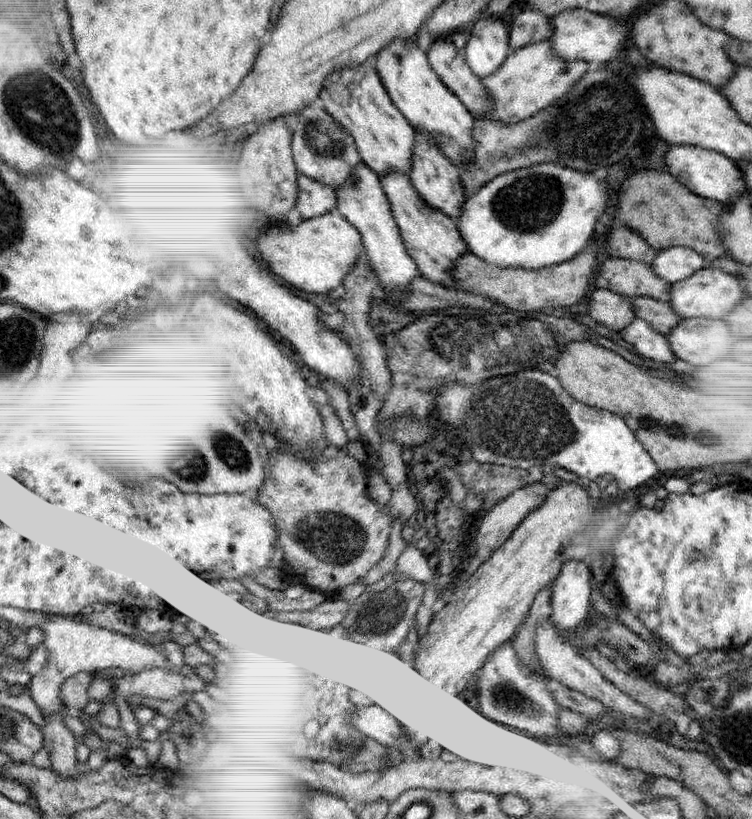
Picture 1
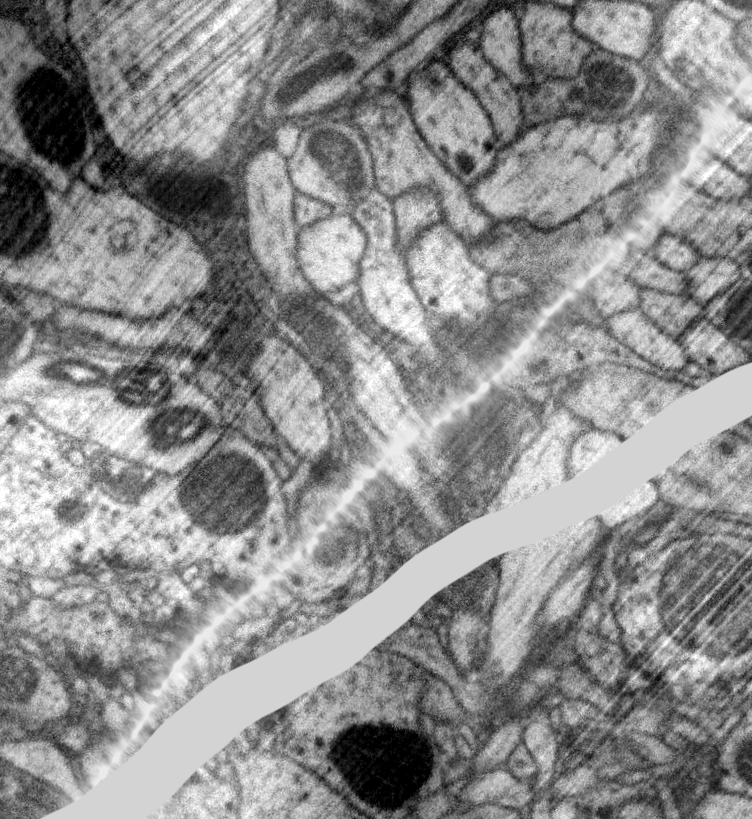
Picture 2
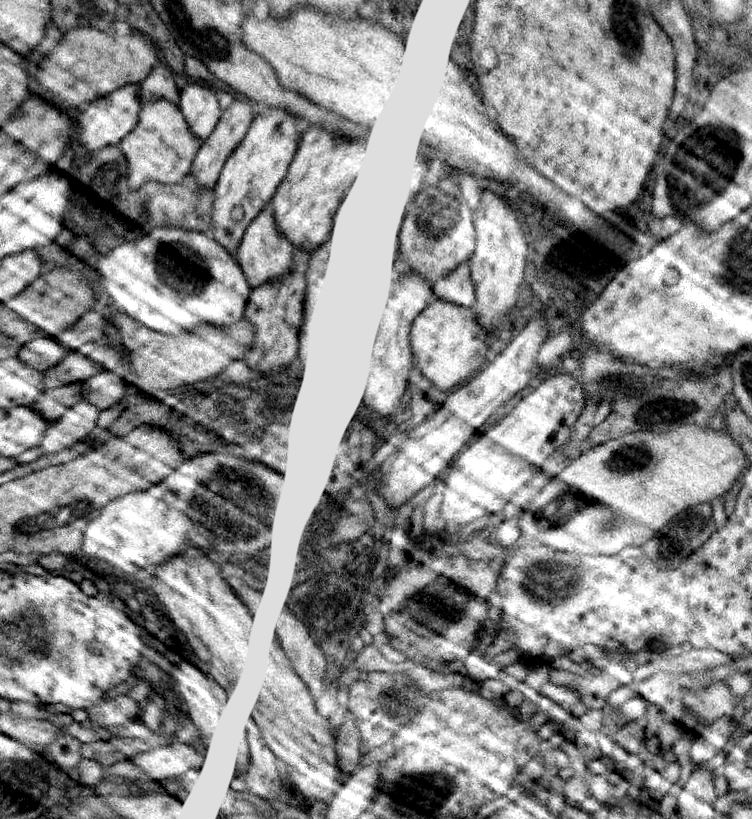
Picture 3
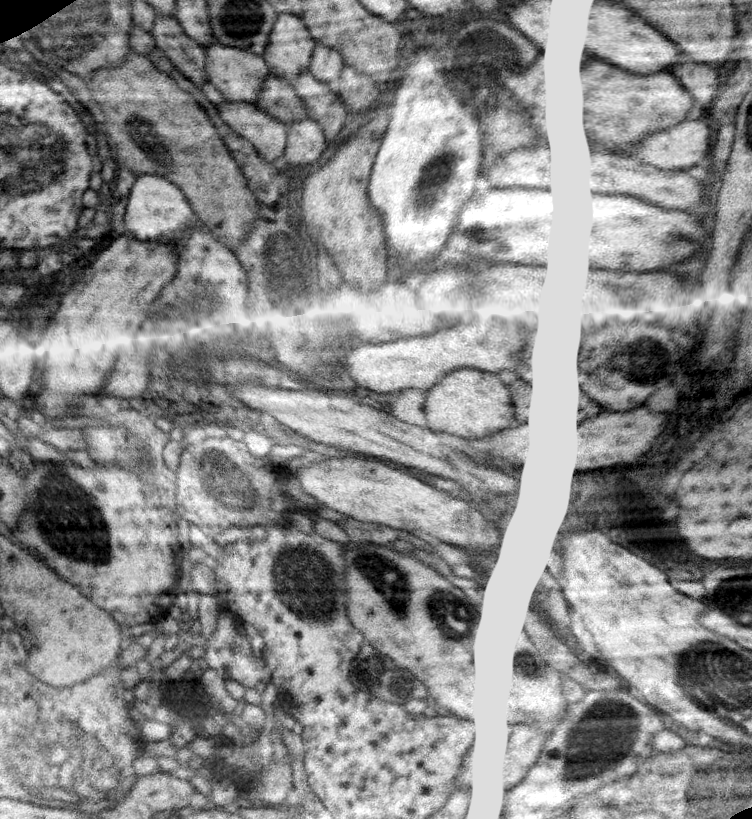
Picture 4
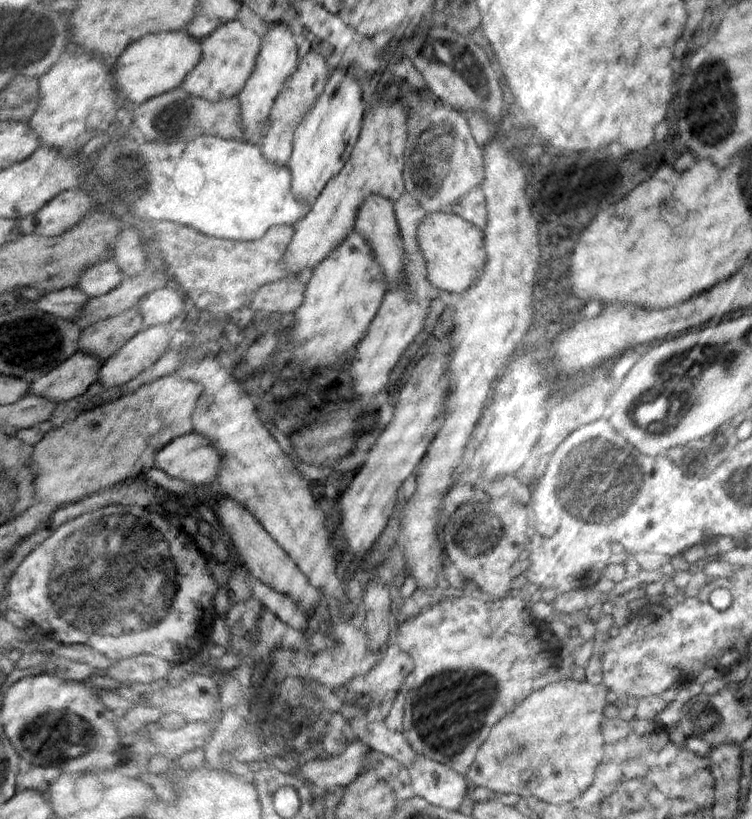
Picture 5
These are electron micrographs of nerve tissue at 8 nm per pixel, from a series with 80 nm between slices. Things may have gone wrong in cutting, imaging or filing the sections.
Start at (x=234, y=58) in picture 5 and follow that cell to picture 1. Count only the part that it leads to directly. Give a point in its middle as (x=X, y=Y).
(x=528, y=82)

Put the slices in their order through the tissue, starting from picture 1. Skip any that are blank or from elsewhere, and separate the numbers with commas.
1, 3, 4, 2, 5

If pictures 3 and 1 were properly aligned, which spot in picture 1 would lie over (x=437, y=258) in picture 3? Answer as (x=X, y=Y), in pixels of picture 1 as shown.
(x=332, y=181)

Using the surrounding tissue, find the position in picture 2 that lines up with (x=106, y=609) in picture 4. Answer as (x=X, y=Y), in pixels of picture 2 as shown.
(x=290, y=766)

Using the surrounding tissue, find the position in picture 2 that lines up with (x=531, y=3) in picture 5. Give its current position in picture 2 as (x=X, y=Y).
(x=220, y=26)

